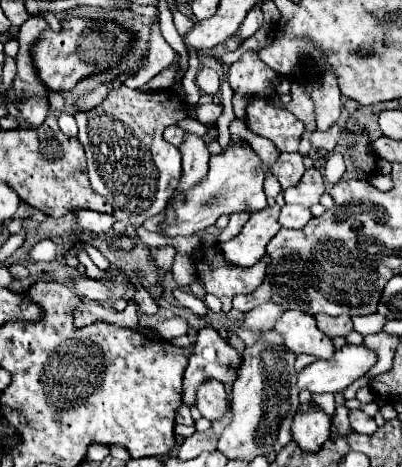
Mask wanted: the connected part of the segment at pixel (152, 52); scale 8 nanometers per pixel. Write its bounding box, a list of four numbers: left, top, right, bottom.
[125,20,177,88]

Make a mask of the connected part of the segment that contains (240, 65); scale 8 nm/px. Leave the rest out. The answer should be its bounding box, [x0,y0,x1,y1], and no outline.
[227,52,277,94]

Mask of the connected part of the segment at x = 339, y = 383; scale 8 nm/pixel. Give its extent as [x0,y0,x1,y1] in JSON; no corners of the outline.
[299,344,377,394]

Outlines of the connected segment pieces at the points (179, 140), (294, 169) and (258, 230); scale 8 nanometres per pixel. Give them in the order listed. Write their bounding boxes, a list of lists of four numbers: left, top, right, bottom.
[[165,126,187,144],[271,152,305,188],[219,204,281,268]]

